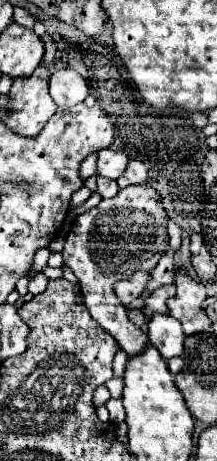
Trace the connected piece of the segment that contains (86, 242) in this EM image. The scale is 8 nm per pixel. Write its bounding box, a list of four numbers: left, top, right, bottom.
[63,184,167,356]

